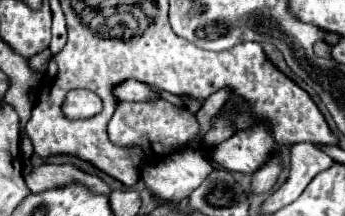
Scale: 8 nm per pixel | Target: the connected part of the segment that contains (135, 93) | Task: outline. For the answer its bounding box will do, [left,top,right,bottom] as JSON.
[115,80,159,102]

